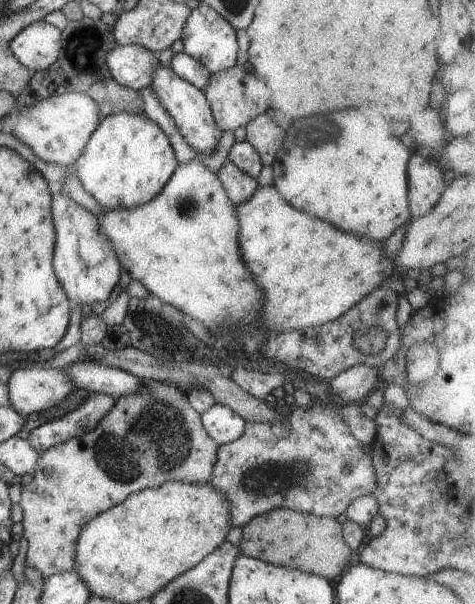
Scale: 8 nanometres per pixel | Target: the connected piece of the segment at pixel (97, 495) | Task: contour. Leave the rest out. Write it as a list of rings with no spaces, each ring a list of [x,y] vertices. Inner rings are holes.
[[[148,378],[140,381],[146,389],[119,397],[91,432],[39,454],[32,481],[22,486],[19,504],[23,511],[24,536],[28,541],[26,565],[45,578],[74,570],[81,529],[99,513],[122,503],[131,493],[157,488],[168,480],[205,484],[212,479],[219,445],[204,429],[201,414],[189,404],[187,395],[176,384]]]

